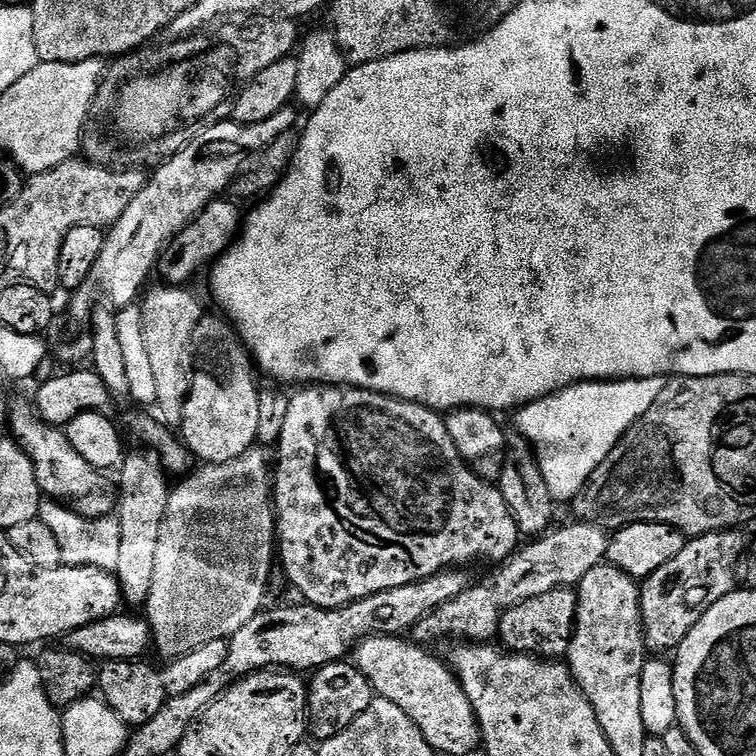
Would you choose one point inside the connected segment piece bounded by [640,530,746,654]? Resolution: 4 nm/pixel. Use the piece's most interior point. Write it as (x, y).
(673, 599)

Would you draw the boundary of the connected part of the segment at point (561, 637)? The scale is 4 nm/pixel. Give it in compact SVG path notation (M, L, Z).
M559 588L550 590L550 594L538 594L538 598L530 598L530 602L522 602L513 608L503 609L498 640L513 654L531 654L556 662L567 657L568 647L572 641L572 629L575 626L575 591L571 588Z

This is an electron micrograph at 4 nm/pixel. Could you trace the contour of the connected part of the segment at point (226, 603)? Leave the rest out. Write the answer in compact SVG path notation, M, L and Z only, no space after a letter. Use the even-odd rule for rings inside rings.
M264 450L242 454L225 464L204 464L171 489L166 518L158 533L158 551L154 557L154 586L146 605L146 619L152 627L154 652L164 662L181 660L186 654L206 646L206 642L231 640L250 618L265 607L268 579L278 552L274 484Z

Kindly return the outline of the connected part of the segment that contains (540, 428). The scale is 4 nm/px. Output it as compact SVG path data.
M665 377L642 378L641 380L590 380L572 384L568 388L558 390L546 398L538 398L534 402L524 405L515 413L519 435L532 445L536 453L536 461L540 464L542 478L546 478L546 487L550 489L552 499L557 502L570 502L586 486L590 474L606 462L606 454L618 446L618 442L654 406L658 394L662 394Z

